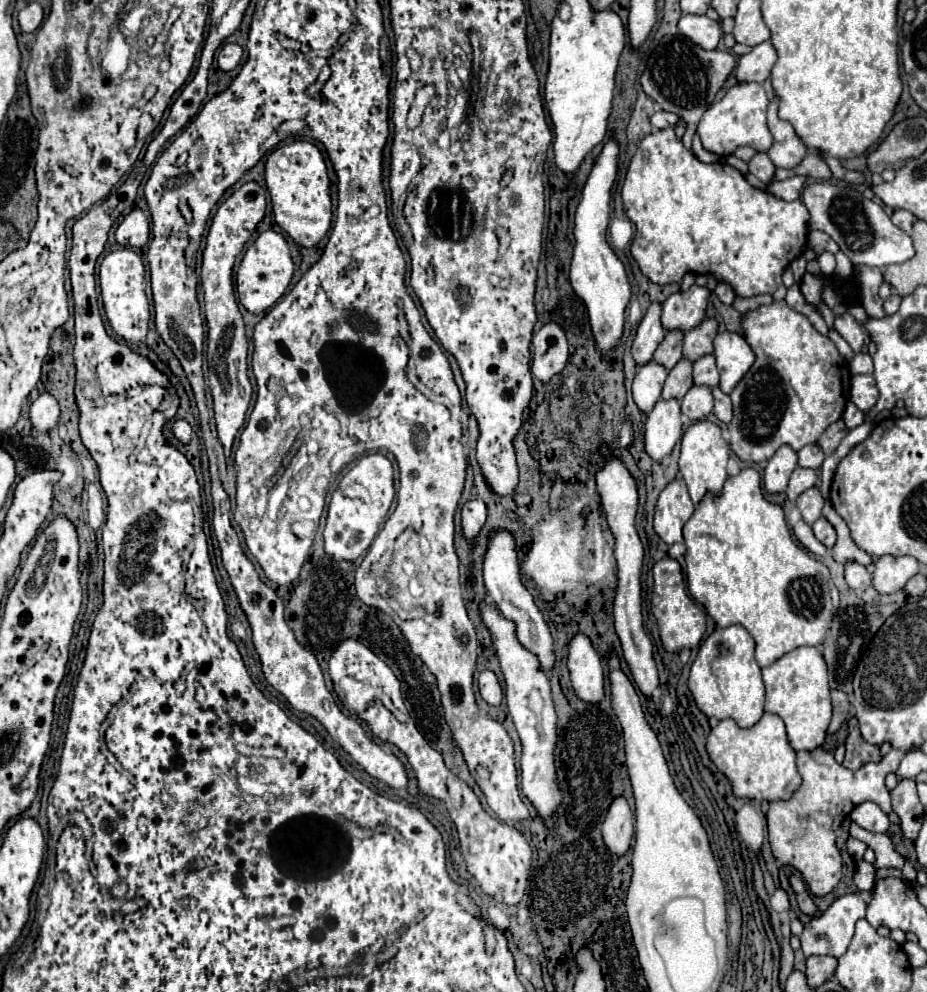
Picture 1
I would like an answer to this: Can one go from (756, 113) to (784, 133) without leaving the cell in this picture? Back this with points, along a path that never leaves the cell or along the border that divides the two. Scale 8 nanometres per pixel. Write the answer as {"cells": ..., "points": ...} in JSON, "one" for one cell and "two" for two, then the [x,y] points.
{"cells":"two","points":[[767,153],[769,147],[772,147],[773,144],[773,136],[767,125],[767,109],[769,106],[769,101]]}

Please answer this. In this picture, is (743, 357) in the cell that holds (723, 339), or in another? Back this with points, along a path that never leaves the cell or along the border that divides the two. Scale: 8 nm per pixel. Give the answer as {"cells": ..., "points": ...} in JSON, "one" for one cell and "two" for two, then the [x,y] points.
{"cells":"one","points":[[731,352]]}

